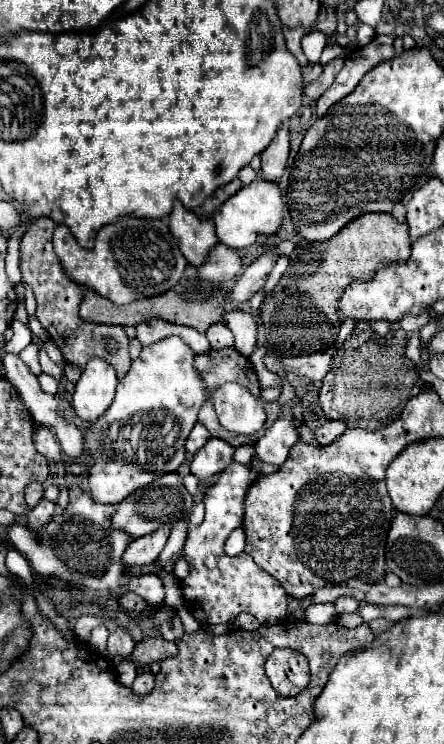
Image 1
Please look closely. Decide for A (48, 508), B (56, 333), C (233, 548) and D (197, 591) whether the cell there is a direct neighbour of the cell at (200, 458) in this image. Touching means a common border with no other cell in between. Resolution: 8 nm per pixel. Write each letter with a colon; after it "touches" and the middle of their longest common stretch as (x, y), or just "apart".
A: apart
B: apart
C: apart
D: touches (225, 468)

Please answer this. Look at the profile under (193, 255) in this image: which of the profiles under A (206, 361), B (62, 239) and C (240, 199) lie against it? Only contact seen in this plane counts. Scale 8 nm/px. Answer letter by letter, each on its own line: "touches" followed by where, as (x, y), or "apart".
A: apart
B: touches (176, 242)
C: touches (214, 229)

